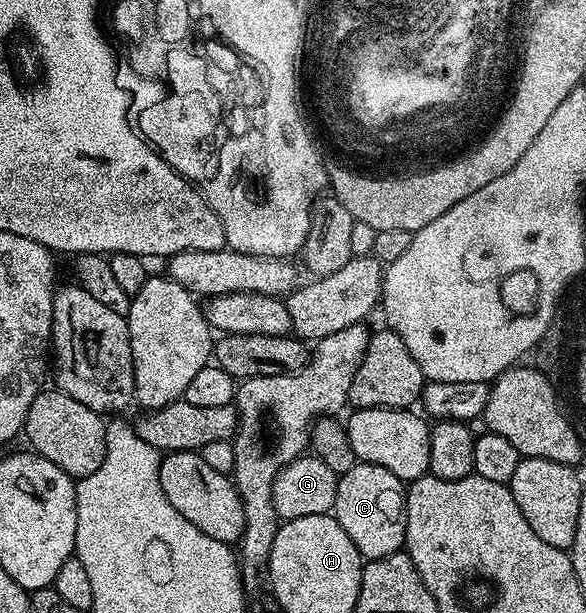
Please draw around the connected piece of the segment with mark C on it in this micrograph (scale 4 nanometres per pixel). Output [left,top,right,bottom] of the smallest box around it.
[331,461,406,560]

